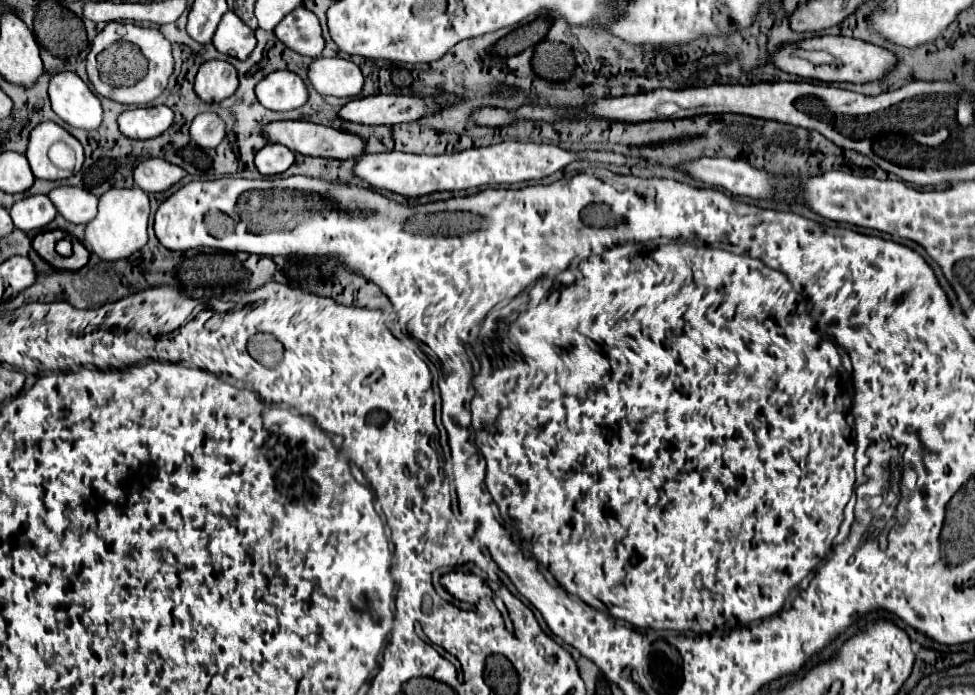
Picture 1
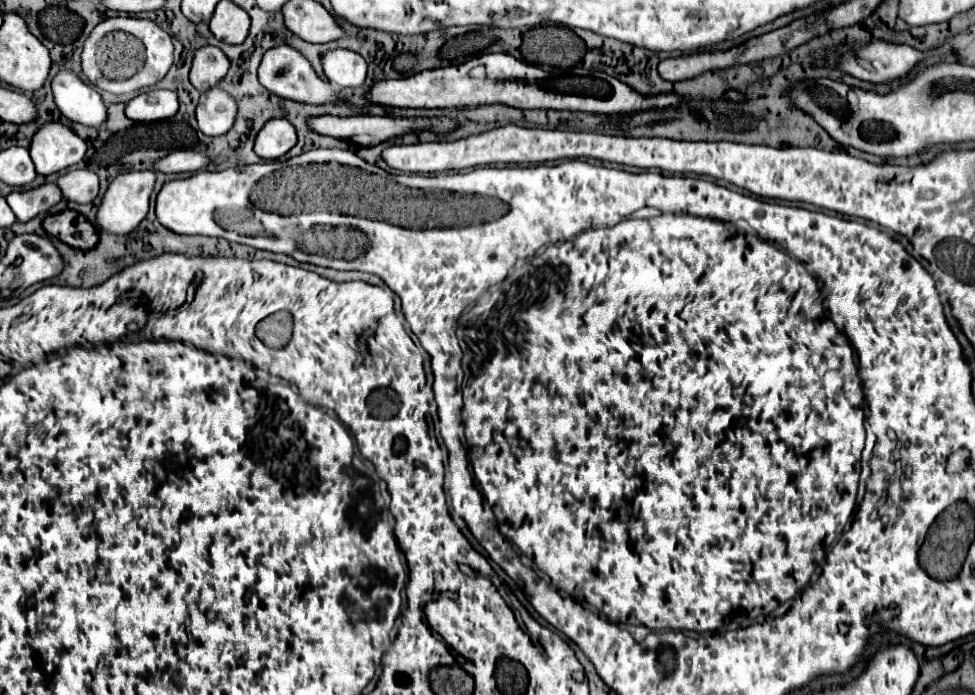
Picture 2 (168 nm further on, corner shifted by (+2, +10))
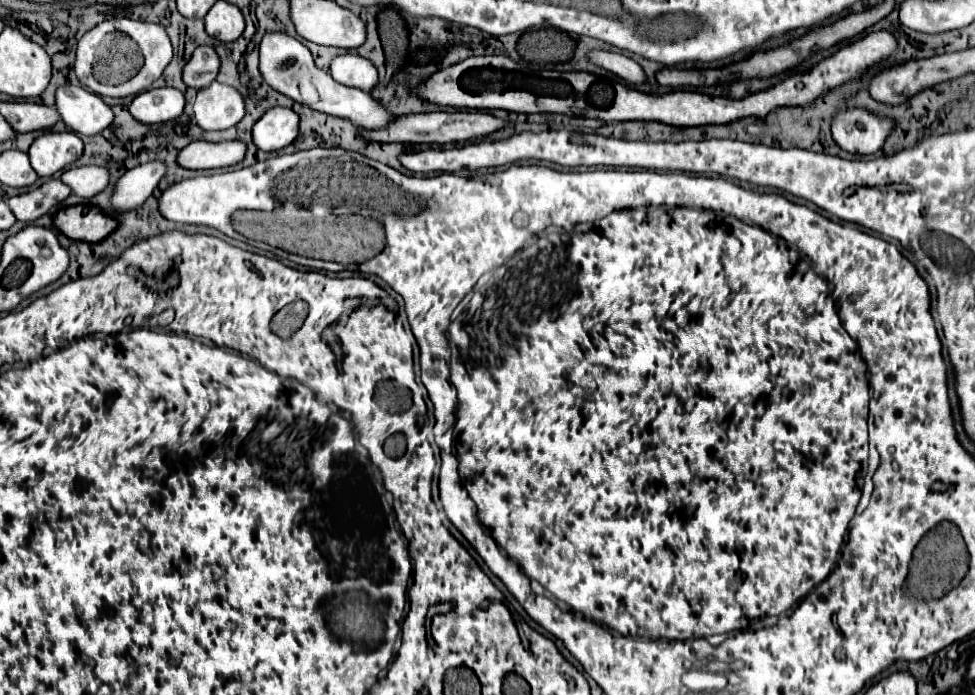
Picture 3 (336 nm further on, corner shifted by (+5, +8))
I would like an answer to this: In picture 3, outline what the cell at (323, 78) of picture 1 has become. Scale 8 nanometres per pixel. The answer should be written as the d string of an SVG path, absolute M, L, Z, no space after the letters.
M343 54L331 62L331 76L341 84L351 84L355 88L371 90L377 86L377 68L359 54Z

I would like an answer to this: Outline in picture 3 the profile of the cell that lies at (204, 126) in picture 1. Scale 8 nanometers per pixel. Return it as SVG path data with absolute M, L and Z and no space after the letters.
M211 82L197 92L193 110L203 130L227 130L245 116L245 102L235 86Z

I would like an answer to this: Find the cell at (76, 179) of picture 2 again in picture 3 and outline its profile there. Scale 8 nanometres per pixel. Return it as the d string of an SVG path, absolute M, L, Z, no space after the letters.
M79 166L63 172L61 180L71 186L73 194L81 198L93 198L109 184L109 170L105 166Z

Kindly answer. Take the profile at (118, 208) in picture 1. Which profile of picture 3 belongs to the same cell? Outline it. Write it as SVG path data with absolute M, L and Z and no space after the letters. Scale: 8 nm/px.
M161 160L139 164L139 166L131 168L131 172L125 172L117 180L115 192L111 196L113 212L123 214L127 210L141 206L151 196L151 192L157 188L157 184L165 176L165 172L167 172L167 166Z

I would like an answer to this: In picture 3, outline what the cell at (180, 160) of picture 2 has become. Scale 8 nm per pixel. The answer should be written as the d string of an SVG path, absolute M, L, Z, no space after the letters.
M195 140L179 152L177 160L183 168L189 170L229 168L239 164L245 158L245 152L247 144L243 140L223 140L223 142Z

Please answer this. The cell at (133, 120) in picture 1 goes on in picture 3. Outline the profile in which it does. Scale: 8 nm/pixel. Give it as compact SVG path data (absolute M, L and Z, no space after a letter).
M155 88L141 92L129 104L129 112L143 124L161 124L175 120L183 114L185 96L177 88Z

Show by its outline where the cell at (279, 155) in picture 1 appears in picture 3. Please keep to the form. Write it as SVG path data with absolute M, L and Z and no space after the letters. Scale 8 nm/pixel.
M269 108L253 126L253 142L265 152L275 152L291 144L299 134L299 114L293 108Z

